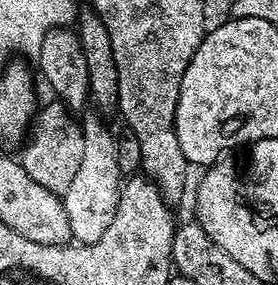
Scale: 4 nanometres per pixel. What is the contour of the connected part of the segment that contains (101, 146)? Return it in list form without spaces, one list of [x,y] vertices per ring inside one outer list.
[[[95,113],[82,118],[81,124],[85,152],[79,169],[69,182],[69,191],[65,191],[61,196],[65,215],[69,215],[69,231],[72,238],[80,245],[92,245],[97,243],[97,239],[101,239],[101,234],[109,227],[109,223],[113,223],[113,215],[117,215],[121,174],[117,167],[116,134],[111,134]]]

